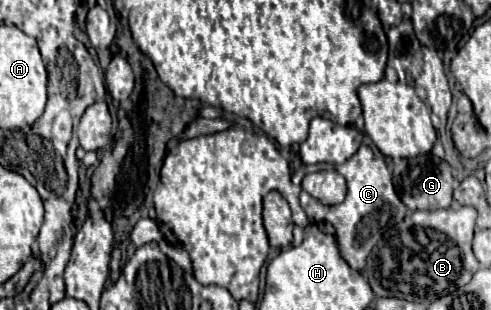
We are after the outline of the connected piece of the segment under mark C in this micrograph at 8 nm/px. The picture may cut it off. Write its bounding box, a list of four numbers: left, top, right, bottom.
[292,144,406,270]

